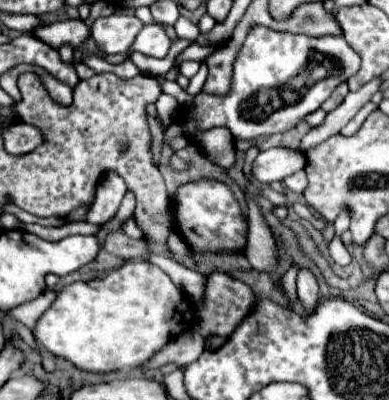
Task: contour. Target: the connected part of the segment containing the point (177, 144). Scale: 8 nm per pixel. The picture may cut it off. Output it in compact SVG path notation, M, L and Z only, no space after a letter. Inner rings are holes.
M261 24L253 26L237 54L235 66L233 66L233 88L229 96L215 98L209 94L197 94L195 96L195 108L185 112L185 120L181 124L173 124L165 132L165 140L171 144L173 150L181 150L189 144L193 144L195 130L209 130L213 126L227 126L235 138L255 138L255 136L267 136L275 132L285 132L293 126L297 126L303 116L315 112L331 94L333 90L343 84L347 78L355 76L361 66L361 56L353 52L353 48L341 38L341 36L321 36L321 38L309 38L309 36L293 36L287 32L275 32L271 28L265 28ZM321 56L317 62L325 66L327 76L321 80L309 78L307 66L311 58ZM295 80L307 80L305 86L293 88ZM265 90L277 90L279 102L283 106L279 108L263 108L263 112L257 110L257 96Z

